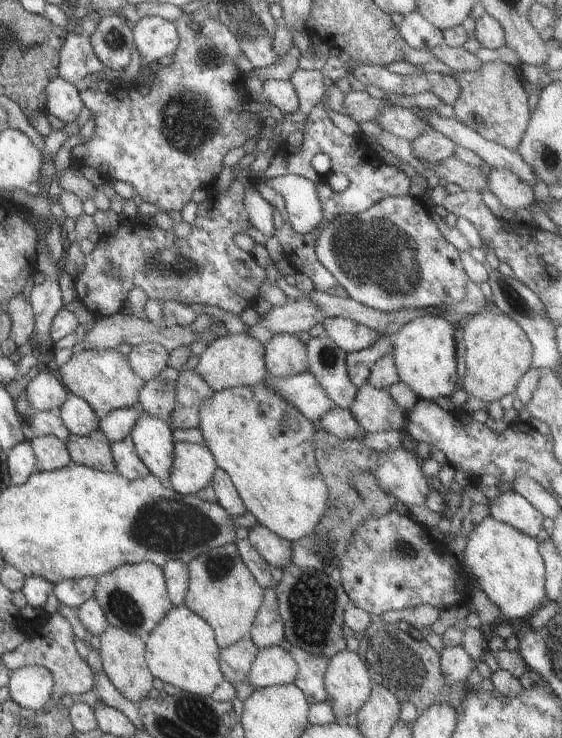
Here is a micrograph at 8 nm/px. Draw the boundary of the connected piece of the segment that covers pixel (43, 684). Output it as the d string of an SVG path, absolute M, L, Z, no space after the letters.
M28 665L11 671L9 698L19 707L42 710L50 701L53 690L53 676L45 668Z

